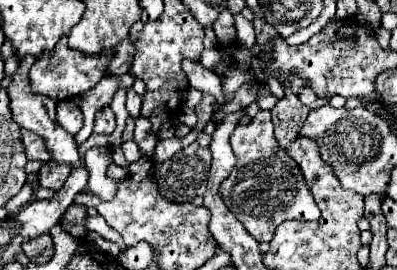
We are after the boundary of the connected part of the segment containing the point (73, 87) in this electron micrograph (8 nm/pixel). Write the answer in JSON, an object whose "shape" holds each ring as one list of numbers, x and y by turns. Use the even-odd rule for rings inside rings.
{"shape":[[63,36,53,50,45,50,35,64,29,70,29,82,31,82,31,92,33,94,43,94,53,98,55,102,75,98,87,90,91,90,103,76,107,76,107,66,111,58,115,56,113,50,103,50,101,54,85,54,79,50,73,50,67,46,67,36]]}

